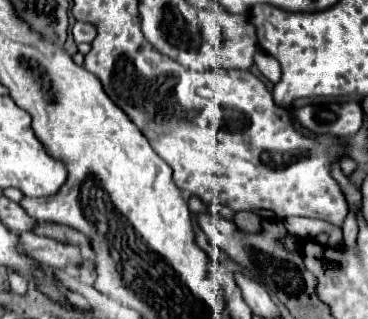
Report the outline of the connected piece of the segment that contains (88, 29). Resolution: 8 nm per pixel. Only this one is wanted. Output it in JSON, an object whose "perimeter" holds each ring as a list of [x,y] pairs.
{"perimeter":[[[76,22],[72,28],[72,34],[74,34],[76,44],[92,42],[96,38],[96,28],[92,24],[86,24],[86,22]]]}

